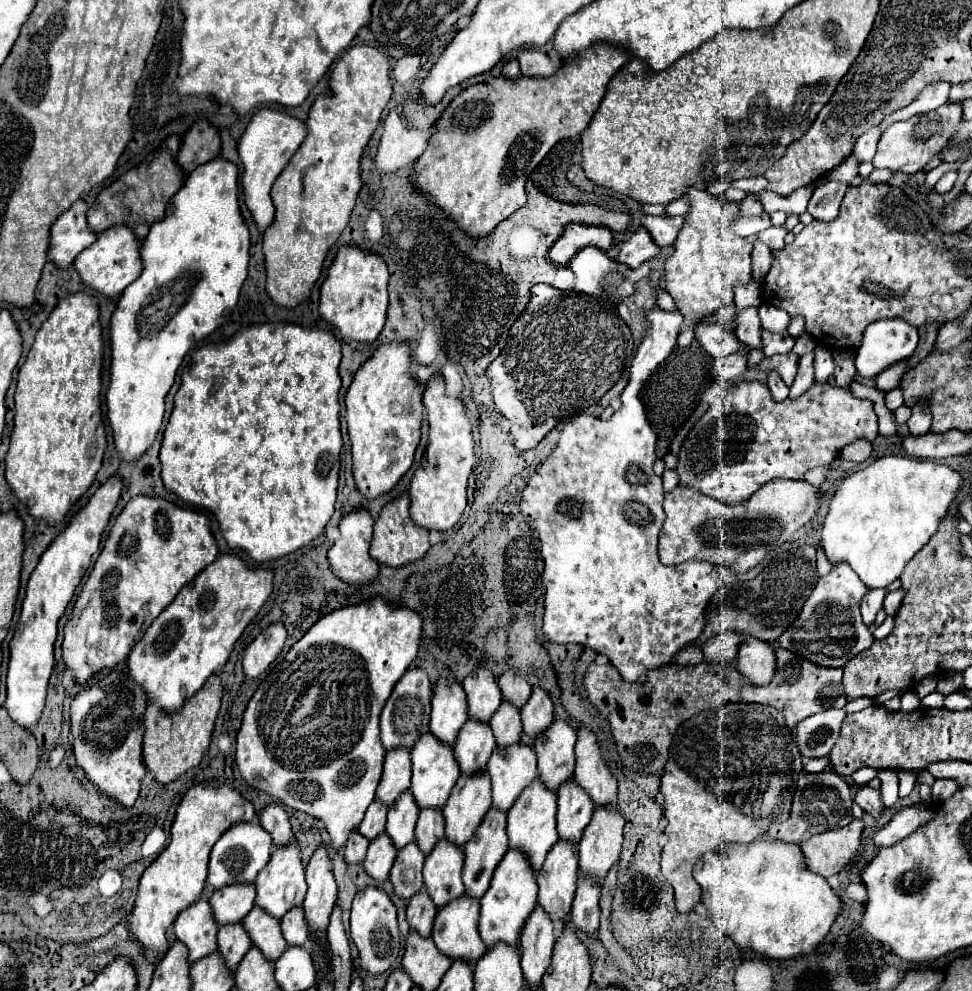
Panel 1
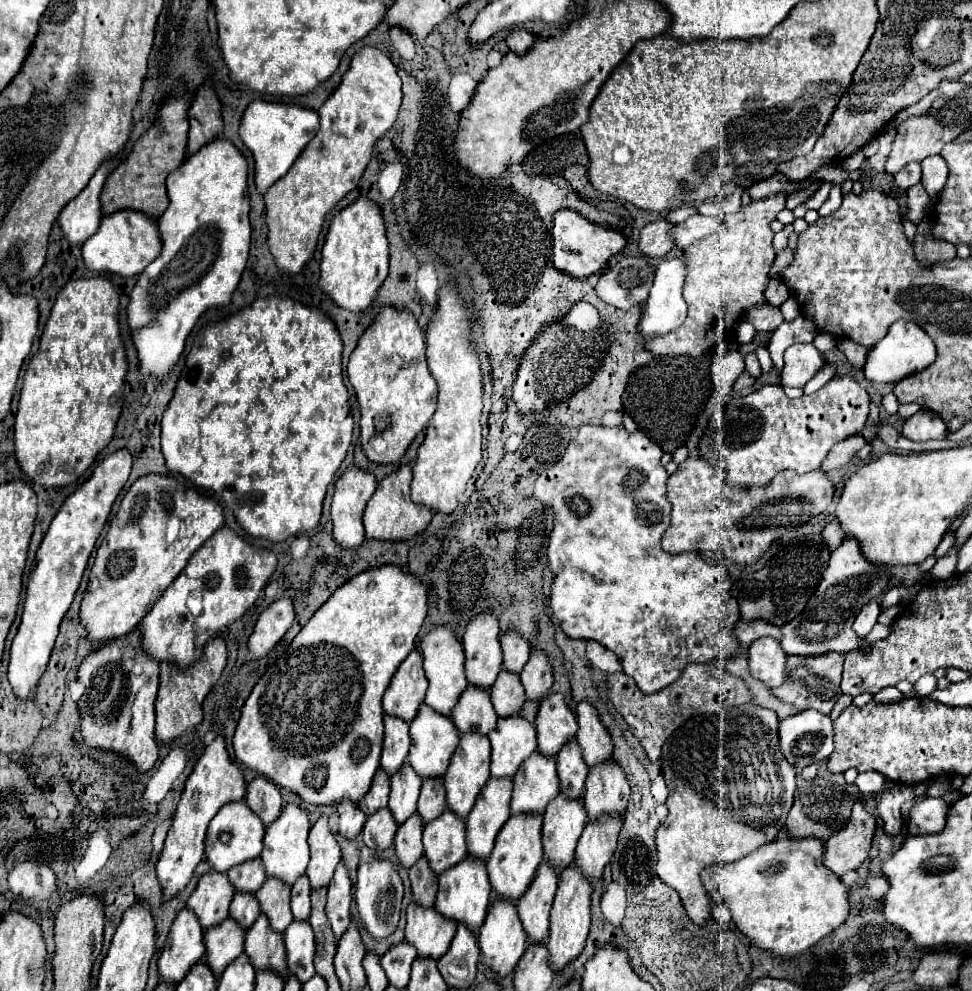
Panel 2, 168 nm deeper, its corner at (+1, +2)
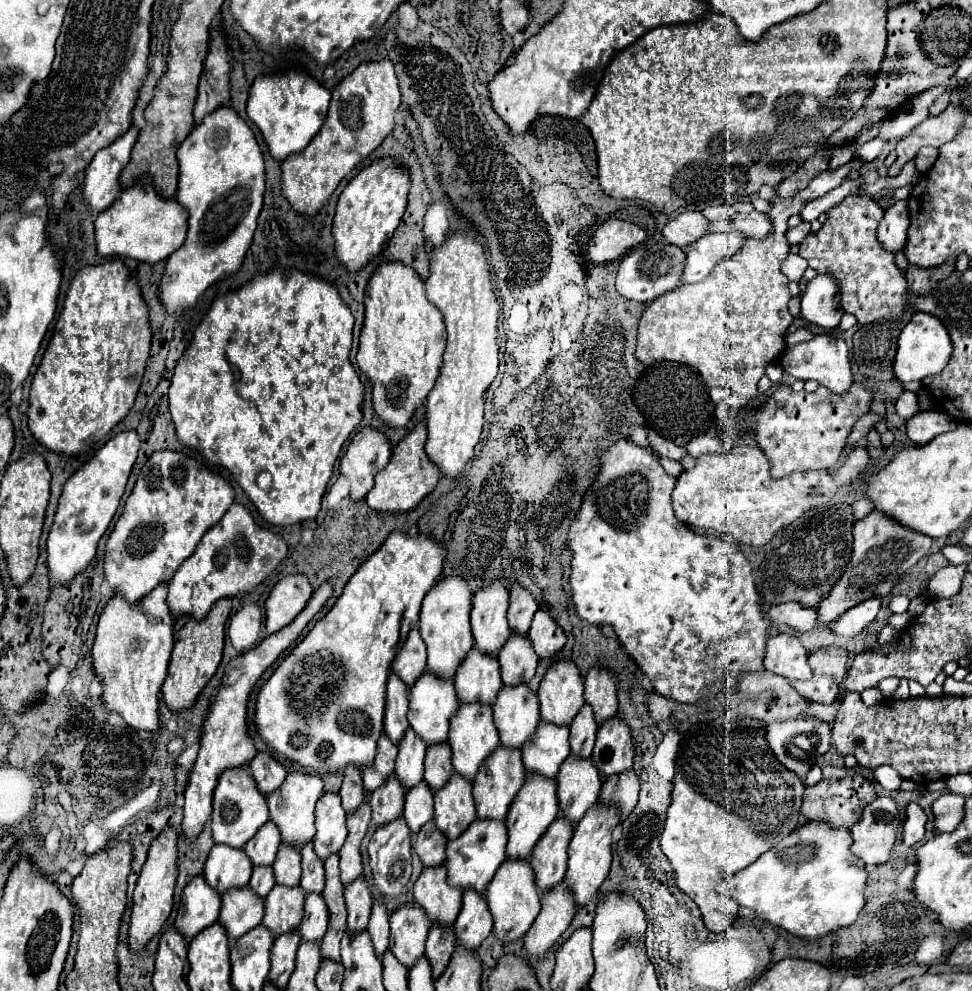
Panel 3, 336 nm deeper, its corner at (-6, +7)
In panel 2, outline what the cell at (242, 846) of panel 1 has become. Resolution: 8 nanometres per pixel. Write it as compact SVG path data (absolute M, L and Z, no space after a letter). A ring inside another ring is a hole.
M245 800L227 802L209 824L209 830L205 836L205 856L211 862L213 870L227 872L235 864L261 856L263 836L265 836L265 824L261 822L261 818L257 818L253 810L249 810Z

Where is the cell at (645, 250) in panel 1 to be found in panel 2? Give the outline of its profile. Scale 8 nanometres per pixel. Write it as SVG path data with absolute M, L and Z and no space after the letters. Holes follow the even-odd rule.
M659 218L651 224L647 224L641 230L641 240L639 240L639 250L649 256L649 258L657 258L657 256L665 256L675 248L673 238L669 236L669 230L673 228L673 222L667 222L667 218Z

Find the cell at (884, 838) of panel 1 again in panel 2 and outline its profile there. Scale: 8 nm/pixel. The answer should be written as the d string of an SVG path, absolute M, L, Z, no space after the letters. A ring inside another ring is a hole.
M923 798L911 808L907 830L913 836L937 834L945 828L949 804L943 798Z

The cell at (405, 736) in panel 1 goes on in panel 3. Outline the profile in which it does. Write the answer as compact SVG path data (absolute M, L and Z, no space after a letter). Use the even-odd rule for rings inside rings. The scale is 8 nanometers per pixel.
M414 627L408 633L406 643L402 645L402 649L396 655L396 661L392 663L394 673L406 683L406 687L410 689L420 675L424 675L426 671L426 645L418 633L418 627Z

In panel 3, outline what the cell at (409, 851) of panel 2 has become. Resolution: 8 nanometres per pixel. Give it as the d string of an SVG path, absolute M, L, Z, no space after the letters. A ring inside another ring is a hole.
M420 783L416 789L406 793L404 821L412 833L420 833L422 825L434 815L434 795L426 783Z

